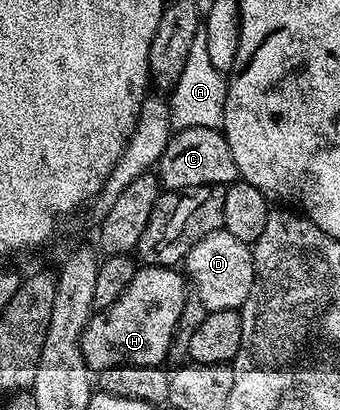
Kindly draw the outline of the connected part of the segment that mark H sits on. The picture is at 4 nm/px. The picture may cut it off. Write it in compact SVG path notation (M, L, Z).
M141 265L126 292L114 304L93 313L80 337L89 370L99 372L122 364L158 366L167 359L189 290L185 275L178 271L170 266Z

